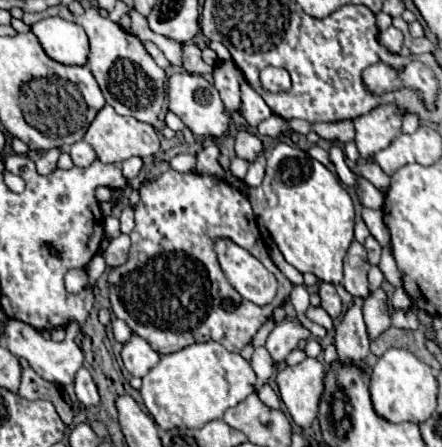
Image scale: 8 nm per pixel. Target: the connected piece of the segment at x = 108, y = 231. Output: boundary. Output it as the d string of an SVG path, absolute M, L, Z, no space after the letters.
M110 215L104 219L105 223L105 233L104 236L106 237L107 240L112 240L116 237L118 237L121 232L120 232L120 222L119 219L114 216Z

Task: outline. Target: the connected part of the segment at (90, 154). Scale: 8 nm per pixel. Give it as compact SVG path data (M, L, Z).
M76 142L76 144L72 144L70 156L72 156L74 164L76 164L76 166L82 166L82 168L84 168L84 166L90 166L90 162L96 160L96 154L94 154L92 146L86 144L86 142Z

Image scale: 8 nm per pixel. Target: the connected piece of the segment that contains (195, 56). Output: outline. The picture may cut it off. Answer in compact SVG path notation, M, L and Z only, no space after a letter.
M192 42L182 44L182 70L190 72L190 74L208 74L208 72L212 72L212 68L208 64L204 64L204 60L200 56L200 48Z

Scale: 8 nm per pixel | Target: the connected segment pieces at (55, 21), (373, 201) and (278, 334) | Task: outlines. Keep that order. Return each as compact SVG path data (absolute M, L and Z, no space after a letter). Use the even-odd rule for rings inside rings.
M48 16L36 22L32 26L32 32L52 60L60 64L86 64L88 38L78 24L62 20L58 16Z
M358 178L356 186L358 186L358 198L360 198L360 202L362 202L364 208L374 208L374 210L382 208L382 204L384 204L384 192L380 192L378 188L374 188L364 178Z
M286 316L282 322L276 324L276 328L272 330L272 334L266 340L266 348L272 356L274 362L282 362L296 346L300 340L310 338L310 330L306 326L302 326L296 318Z

